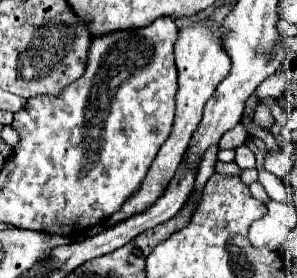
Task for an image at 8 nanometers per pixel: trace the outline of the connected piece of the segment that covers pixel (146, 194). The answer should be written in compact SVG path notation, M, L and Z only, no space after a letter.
M209 20L203 22L195 22L183 30L179 30L179 38L175 44L175 62L177 62L177 70L179 70L179 92L177 92L177 112L175 112L175 122L173 122L173 130L169 134L169 140L161 146L157 160L153 162L153 168L149 168L149 176L145 176L145 184L141 184L141 192L137 192L137 196L129 196L129 200L125 202L125 208L117 210L113 216L109 216L109 220L105 220L103 228L111 228L121 224L123 220L135 216L137 212L145 212L149 210L161 196L161 192L165 192L165 184L161 184L161 180L171 180L175 170L179 168L179 162L183 160L187 148L189 148L189 140L193 136L193 132L197 130L201 116L203 116L203 108L207 104L207 100L213 96L217 84L229 74L229 56L225 54L221 40L225 34L225 28L221 28L221 36L215 38L209 30Z

